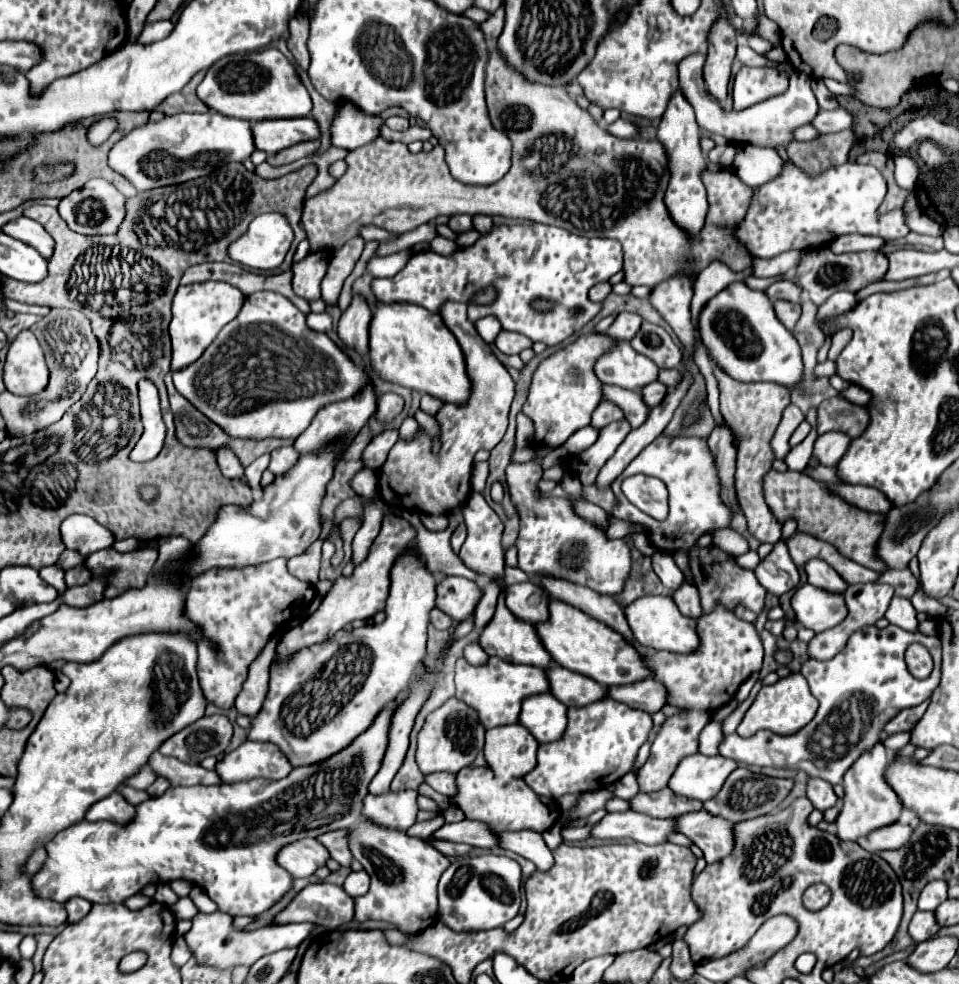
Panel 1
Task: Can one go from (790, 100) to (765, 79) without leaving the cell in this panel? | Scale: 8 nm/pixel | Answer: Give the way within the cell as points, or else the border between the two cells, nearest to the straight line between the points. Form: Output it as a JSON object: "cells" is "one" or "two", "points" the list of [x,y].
{"cells":"two","points":[[734,109],[737,111],[744,110],[744,108],[758,104],[758,102],[763,102],[768,98],[783,94],[789,88],[789,77]]}

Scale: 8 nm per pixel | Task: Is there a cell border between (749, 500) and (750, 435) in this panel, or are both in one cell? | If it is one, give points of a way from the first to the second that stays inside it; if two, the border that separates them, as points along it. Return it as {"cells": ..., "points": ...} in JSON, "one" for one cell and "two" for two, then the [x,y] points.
{"cells":"one","points":[[742,466]]}

